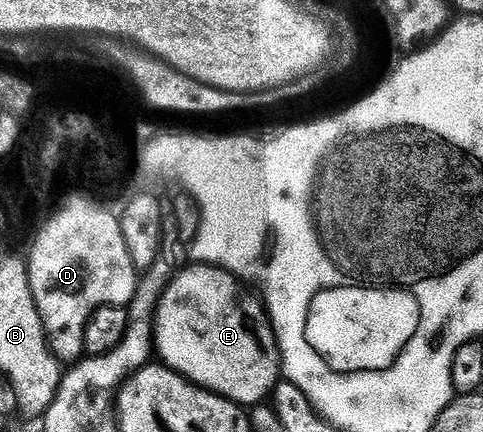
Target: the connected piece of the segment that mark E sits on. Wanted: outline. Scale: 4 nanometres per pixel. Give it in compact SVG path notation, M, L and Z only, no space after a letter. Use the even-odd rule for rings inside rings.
M211 265L192 266L196 267L185 266L168 284L156 310L154 347L164 358L161 359L163 366L233 403L263 404L282 375L280 348L276 345L276 332L272 330L272 320L268 318L265 304L257 296L256 300L250 292L244 291L245 284L231 271Z

